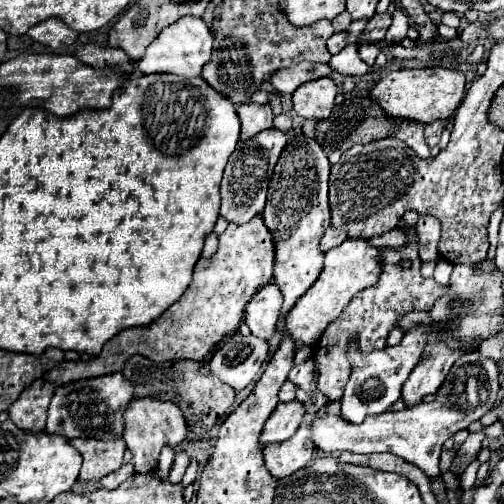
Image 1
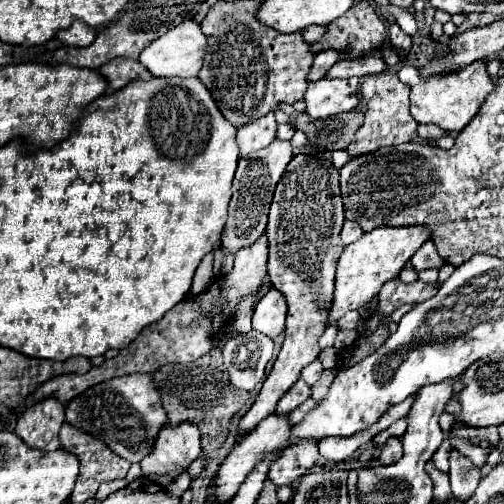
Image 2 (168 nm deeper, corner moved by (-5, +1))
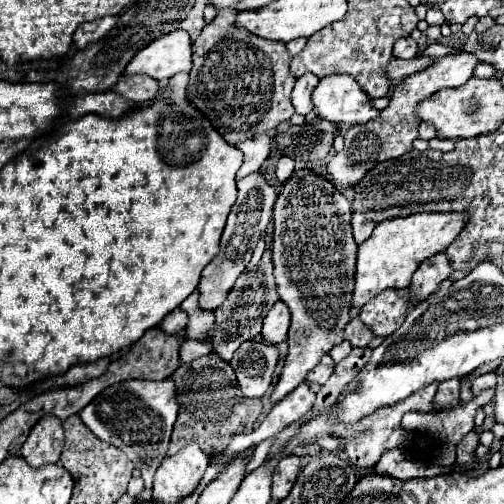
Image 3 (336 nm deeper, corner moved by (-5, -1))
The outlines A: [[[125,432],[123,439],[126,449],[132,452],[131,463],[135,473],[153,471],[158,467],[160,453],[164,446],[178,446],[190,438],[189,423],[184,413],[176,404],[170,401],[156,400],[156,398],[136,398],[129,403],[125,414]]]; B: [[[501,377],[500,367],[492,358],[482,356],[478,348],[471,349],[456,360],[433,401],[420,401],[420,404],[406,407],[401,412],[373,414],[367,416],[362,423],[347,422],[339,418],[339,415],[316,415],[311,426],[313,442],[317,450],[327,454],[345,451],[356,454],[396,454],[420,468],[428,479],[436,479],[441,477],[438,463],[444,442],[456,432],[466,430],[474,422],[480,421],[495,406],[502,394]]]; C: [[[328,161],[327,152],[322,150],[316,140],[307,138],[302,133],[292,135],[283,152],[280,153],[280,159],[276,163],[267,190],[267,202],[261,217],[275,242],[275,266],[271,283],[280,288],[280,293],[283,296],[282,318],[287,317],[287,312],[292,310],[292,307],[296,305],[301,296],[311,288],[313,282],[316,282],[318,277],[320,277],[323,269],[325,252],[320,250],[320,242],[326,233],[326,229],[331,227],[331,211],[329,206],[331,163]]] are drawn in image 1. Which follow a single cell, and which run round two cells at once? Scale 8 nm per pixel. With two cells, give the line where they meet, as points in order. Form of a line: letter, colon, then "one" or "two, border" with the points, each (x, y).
A: one
B: one
C: one

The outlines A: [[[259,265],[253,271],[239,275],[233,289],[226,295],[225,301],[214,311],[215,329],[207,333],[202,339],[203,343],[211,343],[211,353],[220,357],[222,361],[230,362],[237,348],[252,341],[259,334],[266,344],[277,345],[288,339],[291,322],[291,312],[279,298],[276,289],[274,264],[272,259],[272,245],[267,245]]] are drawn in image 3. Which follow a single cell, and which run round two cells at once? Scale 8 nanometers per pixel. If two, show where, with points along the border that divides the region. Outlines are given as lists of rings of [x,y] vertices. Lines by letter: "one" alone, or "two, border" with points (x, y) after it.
A: two, border (279, 299), (264, 317), (260, 333)

